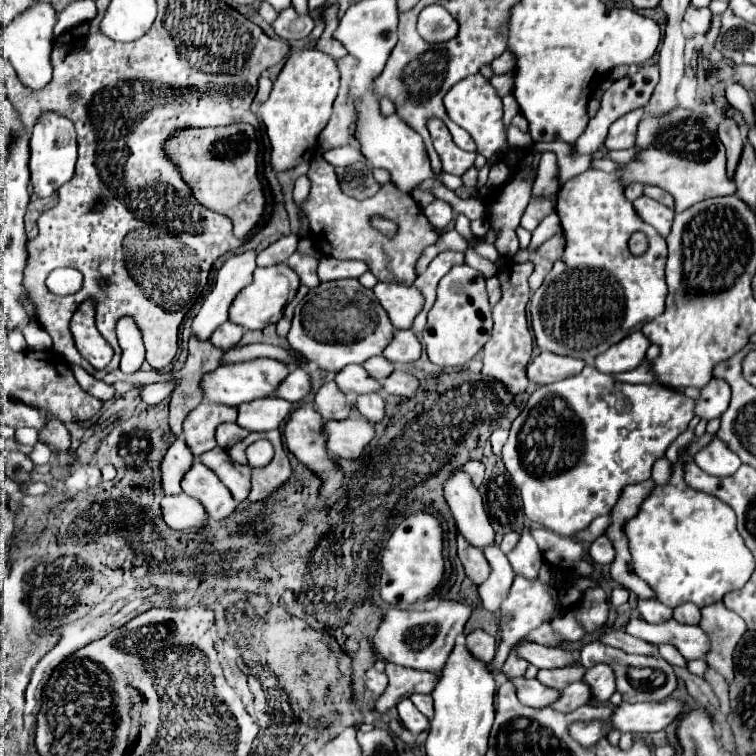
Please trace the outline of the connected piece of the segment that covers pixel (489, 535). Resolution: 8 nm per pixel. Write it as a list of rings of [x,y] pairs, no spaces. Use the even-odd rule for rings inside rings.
[[[458,467],[444,481],[444,499],[456,519],[460,533],[464,533],[472,545],[484,549],[486,545],[494,543],[494,531],[490,527],[488,513],[484,511],[482,497],[462,467]]]

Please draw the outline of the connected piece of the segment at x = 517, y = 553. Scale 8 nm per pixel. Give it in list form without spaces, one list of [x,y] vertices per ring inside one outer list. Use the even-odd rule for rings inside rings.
[[[530,527],[522,529],[522,537],[520,537],[518,545],[508,553],[508,559],[510,559],[514,573],[524,575],[526,579],[538,577],[538,571],[540,571],[544,559],[542,559],[542,553],[540,553],[536,541],[530,535]]]

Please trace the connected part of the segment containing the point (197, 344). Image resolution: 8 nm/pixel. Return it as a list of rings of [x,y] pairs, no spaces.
[[[190,337],[190,351],[188,351],[188,359],[182,371],[168,373],[168,375],[160,375],[156,371],[152,371],[150,375],[144,373],[146,383],[158,381],[158,379],[180,381],[170,401],[170,429],[174,435],[182,433],[182,423],[186,415],[204,399],[204,391],[200,385],[202,377],[206,375],[206,371],[212,371],[216,365],[220,365],[220,355],[222,351],[216,345],[212,347],[210,341],[198,341],[198,337]]]

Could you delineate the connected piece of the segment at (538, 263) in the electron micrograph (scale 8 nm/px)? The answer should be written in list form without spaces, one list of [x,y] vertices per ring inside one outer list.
[[[564,233],[552,237],[550,241],[546,241],[538,251],[530,253],[528,249],[520,249],[518,255],[514,257],[516,263],[524,263],[524,261],[532,261],[534,263],[534,273],[530,277],[530,289],[536,291],[540,287],[540,283],[544,281],[546,273],[552,269],[554,261],[558,261],[558,257],[564,251]]]

